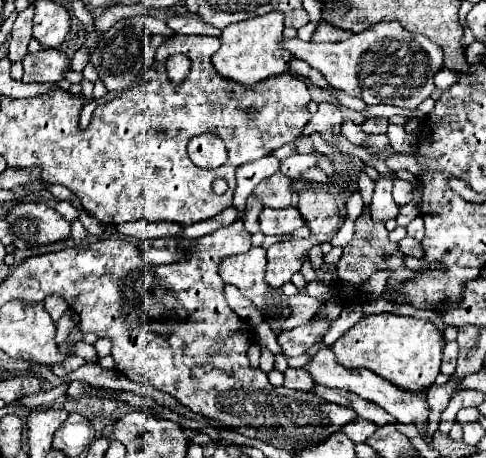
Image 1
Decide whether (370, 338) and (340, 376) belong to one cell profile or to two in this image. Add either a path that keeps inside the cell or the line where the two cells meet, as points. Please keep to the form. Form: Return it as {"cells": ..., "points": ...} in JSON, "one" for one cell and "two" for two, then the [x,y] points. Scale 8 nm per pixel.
{"cells":"two","points":[[331,347],[337,362],[341,363],[344,367],[363,367],[379,375],[379,378],[392,383],[399,390],[403,390],[404,393],[425,394]]}

